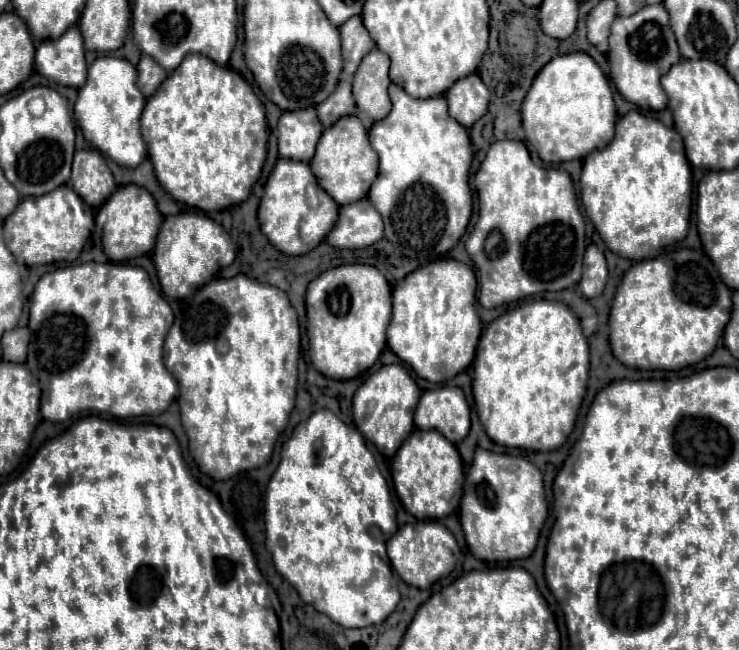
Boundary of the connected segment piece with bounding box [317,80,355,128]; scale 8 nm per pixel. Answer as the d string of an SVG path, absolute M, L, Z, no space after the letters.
M341 80L337 84L337 90L333 90L333 94L329 94L329 98L317 106L317 116L321 118L321 124L325 128L329 128L341 116L351 116L351 114L355 114L355 102L351 96L351 82Z

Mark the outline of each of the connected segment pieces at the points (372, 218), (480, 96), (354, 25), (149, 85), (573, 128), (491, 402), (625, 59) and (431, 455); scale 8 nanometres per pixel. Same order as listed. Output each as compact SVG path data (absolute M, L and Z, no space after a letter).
M363 198L349 206L341 206L337 226L327 234L327 242L335 248L367 248L383 238L381 214Z
M469 74L457 80L445 94L449 104L449 114L461 122L461 126L471 128L489 106L489 90L477 74Z
M361 16L349 18L339 26L341 32L341 48L343 48L343 76L351 78L361 62L361 58L375 48L369 32L365 30Z
M141 56L137 64L137 88L143 92L143 96L155 94L157 86L165 80L167 72L149 56Z
M573 52L573 54L555 56L541 68L541 72L535 76L523 100L521 116L523 116L523 130L527 136L527 142L537 150L539 158L543 162L551 162L551 160L567 162L567 160L581 160L595 148L607 146L613 140L613 126L617 120L617 110L615 110L609 82L605 74L601 72L599 64L585 52Z
M535 300L510 306L503 316L493 320L483 330L483 336L481 336L479 344L477 344L475 362L473 362L473 396L475 396L475 404L477 404L477 414L479 414L479 420L483 424L483 428L485 428L485 432L499 446L529 448L529 450L537 450L537 452L549 452L549 450L559 448L567 440L569 432L573 430L573 424L575 424L575 418L577 418L577 410L579 410L581 400L585 396L587 372L589 372L589 346L587 346L587 338L581 332L577 316L563 302L557 302L557 300Z
M653 4L653 6L645 6L641 8L637 14L633 16L627 16L627 18L621 18L617 16L615 22L613 22L613 30L611 30L611 36L609 36L609 46L611 46L611 52L607 54L607 60L609 60L609 74L619 90L619 94L637 104L639 108L645 108L645 110L663 110L667 106L667 94L663 92L661 84L659 84L659 78L673 66L681 60L679 56L679 48L677 48L677 42L673 38L673 30L669 26L669 16L667 16L667 10L663 8L663 4Z
M413 430L413 434L397 450L391 474L395 482L397 496L401 498L405 510L419 520L445 518L455 510L455 496L459 500L463 494L463 462L457 448L437 430Z

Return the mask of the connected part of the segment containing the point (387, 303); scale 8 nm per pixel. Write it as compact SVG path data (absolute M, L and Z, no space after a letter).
M345 264L325 270L309 282L305 306L309 358L323 376L349 380L377 362L385 348L385 330L391 320L391 288L375 266Z

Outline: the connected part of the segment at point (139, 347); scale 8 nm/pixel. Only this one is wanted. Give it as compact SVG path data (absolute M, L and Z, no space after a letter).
M87 262L87 264L67 266L67 268L59 268L55 272L43 274L39 278L39 282L35 284L35 290L33 290L33 296L31 296L29 330L31 330L33 338L31 338L31 344L29 344L29 358L27 358L27 368L41 382L41 392L43 392L41 394L41 416L49 422L63 422L63 420L67 420L73 414L83 412L83 410L105 412L105 414L111 414L115 418L131 418L131 416L143 416L143 414L149 416L149 414L161 414L163 410L167 410L167 406L177 396L177 380L173 378L173 374L169 374L169 370L165 370L165 364L163 364L163 340L165 340L171 324L173 324L171 306L151 286L149 274L141 266L127 264L127 262L105 262L105 264Z

